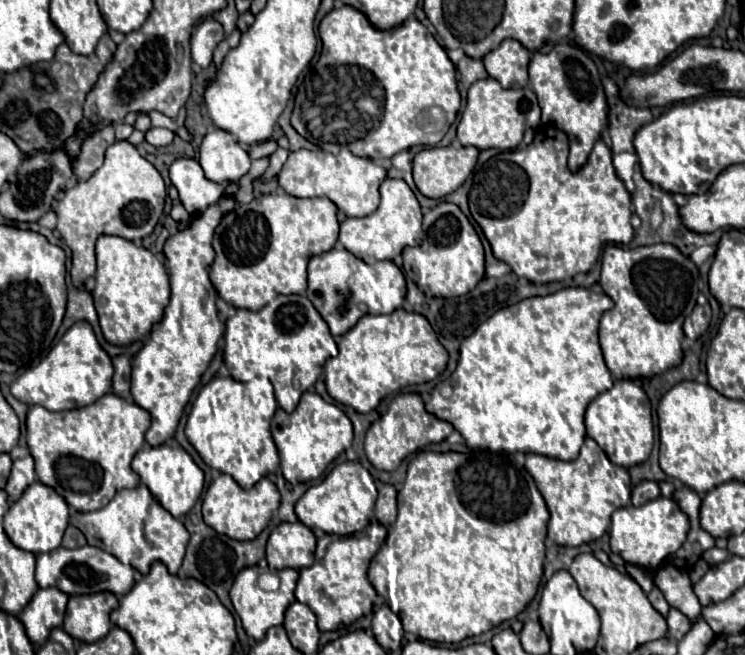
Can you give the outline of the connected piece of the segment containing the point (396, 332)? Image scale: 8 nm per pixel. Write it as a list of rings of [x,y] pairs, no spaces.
[[[402,308],[392,314],[362,316],[354,328],[340,336],[338,350],[340,354],[324,364],[326,390],[336,402],[364,414],[404,386],[434,380],[448,362],[448,352],[438,342],[430,322],[422,314]]]

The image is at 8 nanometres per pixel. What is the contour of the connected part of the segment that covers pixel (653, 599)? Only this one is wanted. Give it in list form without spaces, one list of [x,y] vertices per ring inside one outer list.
[[[654,586],[652,592],[648,594],[648,600],[650,600],[650,604],[652,604],[660,614],[664,614],[664,616],[668,614],[668,608],[670,608],[670,606],[666,604],[666,598],[662,596],[662,592],[660,592],[656,586]]]

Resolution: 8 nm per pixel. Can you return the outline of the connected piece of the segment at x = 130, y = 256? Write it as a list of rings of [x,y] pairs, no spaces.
[[[102,234],[96,242],[96,286],[92,290],[94,306],[100,318],[102,334],[112,344],[130,344],[146,336],[156,324],[170,300],[168,272],[162,256],[150,252],[132,240]]]

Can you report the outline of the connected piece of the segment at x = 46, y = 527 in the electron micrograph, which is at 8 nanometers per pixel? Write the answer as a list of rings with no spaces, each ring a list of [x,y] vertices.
[[[34,482],[30,484],[30,488],[26,488],[20,500],[14,502],[6,512],[4,530],[14,546],[28,550],[32,554],[42,554],[60,546],[64,530],[68,526],[68,518],[70,512],[66,500],[62,500],[62,496],[58,496],[50,486],[44,486],[42,482]]]

